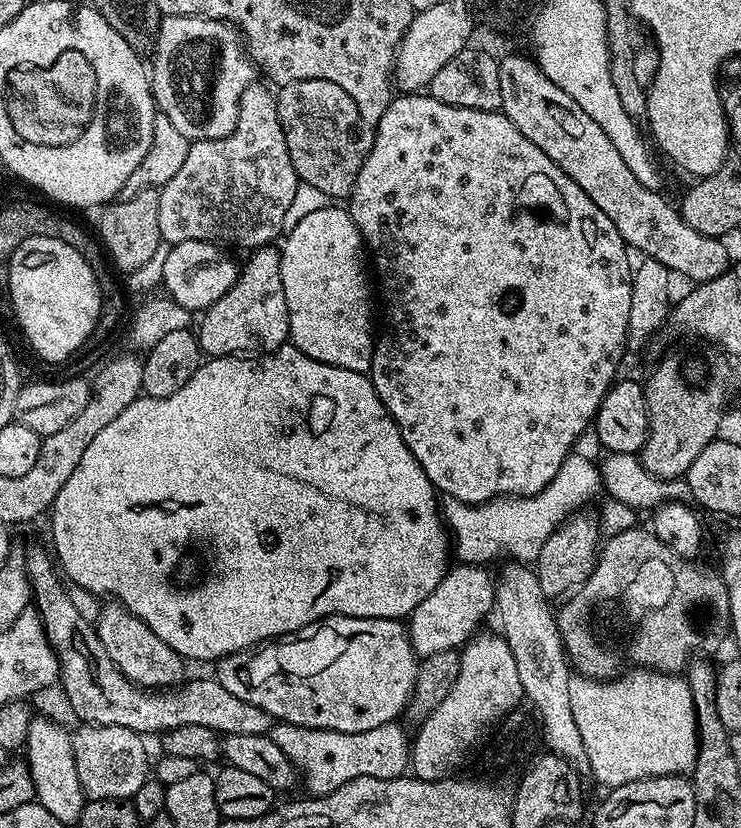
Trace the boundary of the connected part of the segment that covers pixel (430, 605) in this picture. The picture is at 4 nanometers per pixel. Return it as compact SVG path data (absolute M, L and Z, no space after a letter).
M460 564L452 566L445 571L444 581L437 586L428 597L412 611L406 627L408 636L412 639L412 648L417 657L423 658L430 654L438 654L441 650L460 650L464 645L476 635L480 624L487 616L491 617L496 603L496 583L493 573L488 573L489 569L475 564Z

